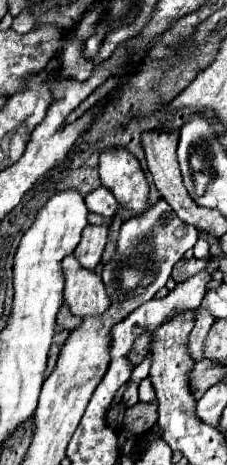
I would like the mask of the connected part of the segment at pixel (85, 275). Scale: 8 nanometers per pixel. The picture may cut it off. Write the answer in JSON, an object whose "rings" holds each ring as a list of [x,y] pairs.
{"rings":[[[68,254],[62,262],[66,286],[64,300],[68,302],[74,316],[86,318],[102,314],[110,308],[110,298],[106,296],[102,278],[88,268],[82,268],[74,254]]]}

